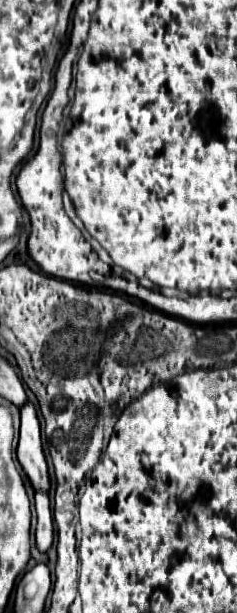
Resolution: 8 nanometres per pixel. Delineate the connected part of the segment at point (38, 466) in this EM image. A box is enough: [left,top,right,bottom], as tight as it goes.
[18,402,50,492]

